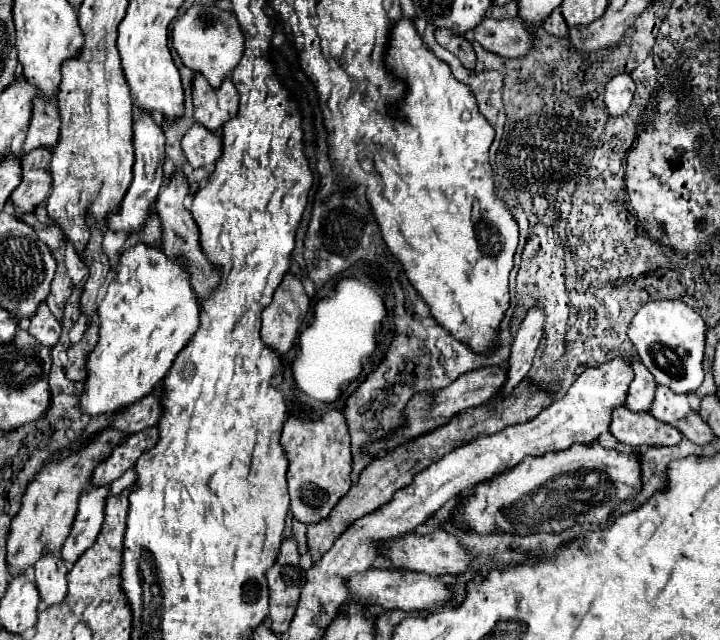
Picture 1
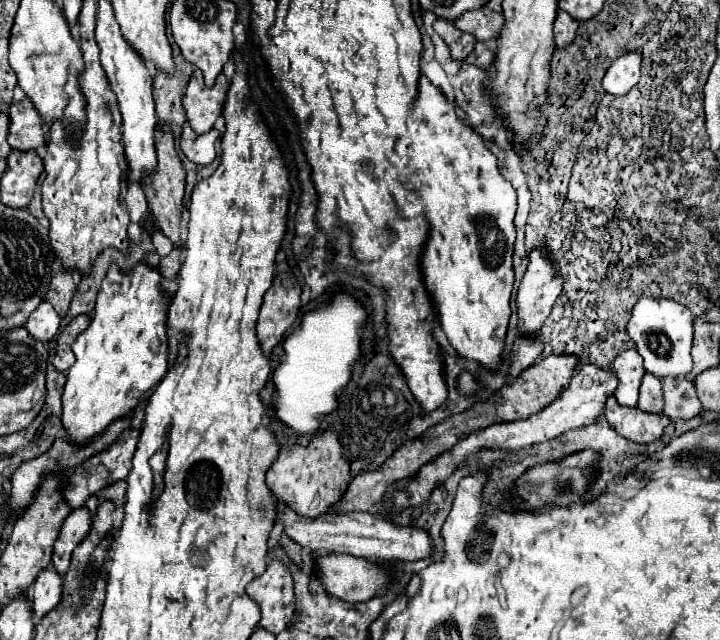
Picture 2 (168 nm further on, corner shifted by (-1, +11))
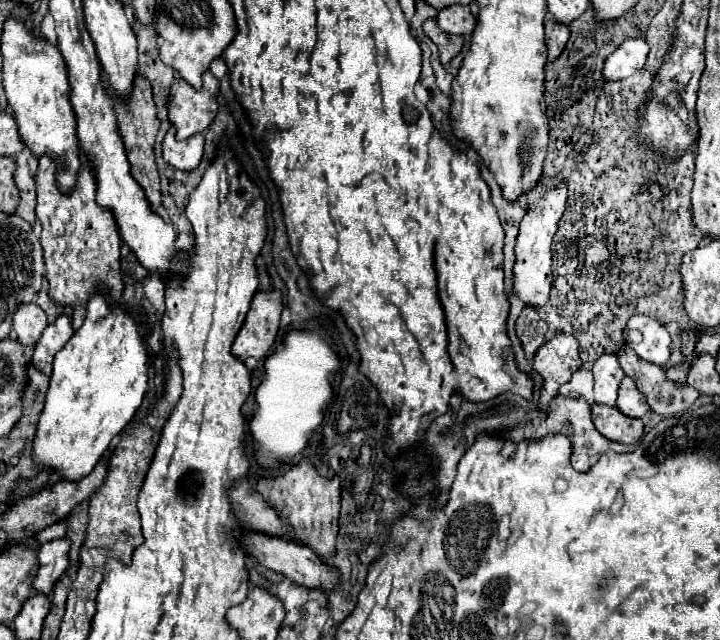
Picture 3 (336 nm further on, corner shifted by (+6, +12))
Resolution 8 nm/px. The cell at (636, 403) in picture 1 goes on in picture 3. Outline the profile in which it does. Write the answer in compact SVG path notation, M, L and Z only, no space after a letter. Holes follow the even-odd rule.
M616 354L600 356L592 368L592 374L594 374L594 398L596 398L596 402L616 406L618 388L620 388L622 378L626 376L624 370L620 368L618 356Z

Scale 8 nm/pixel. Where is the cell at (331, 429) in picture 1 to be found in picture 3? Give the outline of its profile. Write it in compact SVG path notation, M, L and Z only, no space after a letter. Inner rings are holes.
M302 458L288 472L280 476L260 476L256 490L278 510L282 518L294 526L294 536L312 548L322 560L330 560L334 556L334 544L338 536L338 514L340 514L340 478L322 476L312 462Z

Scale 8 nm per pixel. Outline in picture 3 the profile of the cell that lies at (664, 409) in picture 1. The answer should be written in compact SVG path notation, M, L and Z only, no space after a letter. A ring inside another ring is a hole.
M628 376L620 384L616 406L622 414L626 414L630 418L644 418L650 412L646 396L636 388L636 382Z

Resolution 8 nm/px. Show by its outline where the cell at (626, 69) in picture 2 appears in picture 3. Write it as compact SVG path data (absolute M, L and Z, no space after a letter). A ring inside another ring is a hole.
M642 38L624 40L604 62L602 78L606 82L616 82L632 76L634 72L642 70L648 56L648 44Z

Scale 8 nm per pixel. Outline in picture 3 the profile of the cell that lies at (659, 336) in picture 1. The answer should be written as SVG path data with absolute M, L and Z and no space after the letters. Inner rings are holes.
M636 314L624 328L626 344L646 362L664 366L670 360L672 338L662 322L652 316Z

